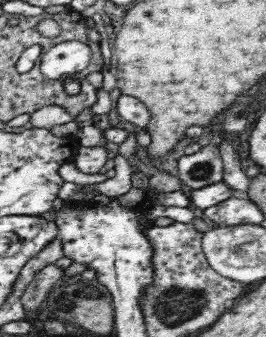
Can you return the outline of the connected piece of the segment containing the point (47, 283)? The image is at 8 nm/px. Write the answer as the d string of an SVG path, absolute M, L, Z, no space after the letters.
M52 263L34 275L21 298L25 310L35 311L39 309L40 304L48 299L51 289L58 284L63 270L64 268L53 266Z

